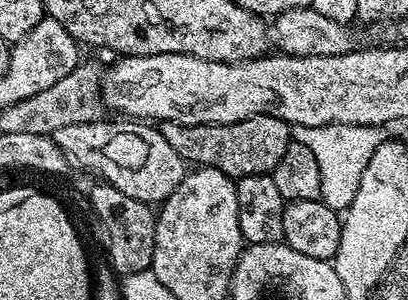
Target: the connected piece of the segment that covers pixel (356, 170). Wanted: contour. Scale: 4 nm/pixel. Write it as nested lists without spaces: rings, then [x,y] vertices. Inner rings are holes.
[[[330,123],[324,127],[296,127],[293,131],[294,142],[306,145],[317,157],[317,169],[321,169],[321,193],[319,198],[329,209],[343,213],[357,197],[357,185],[361,185],[361,173],[373,157],[373,149],[381,145],[385,138],[383,127],[358,127]]]

